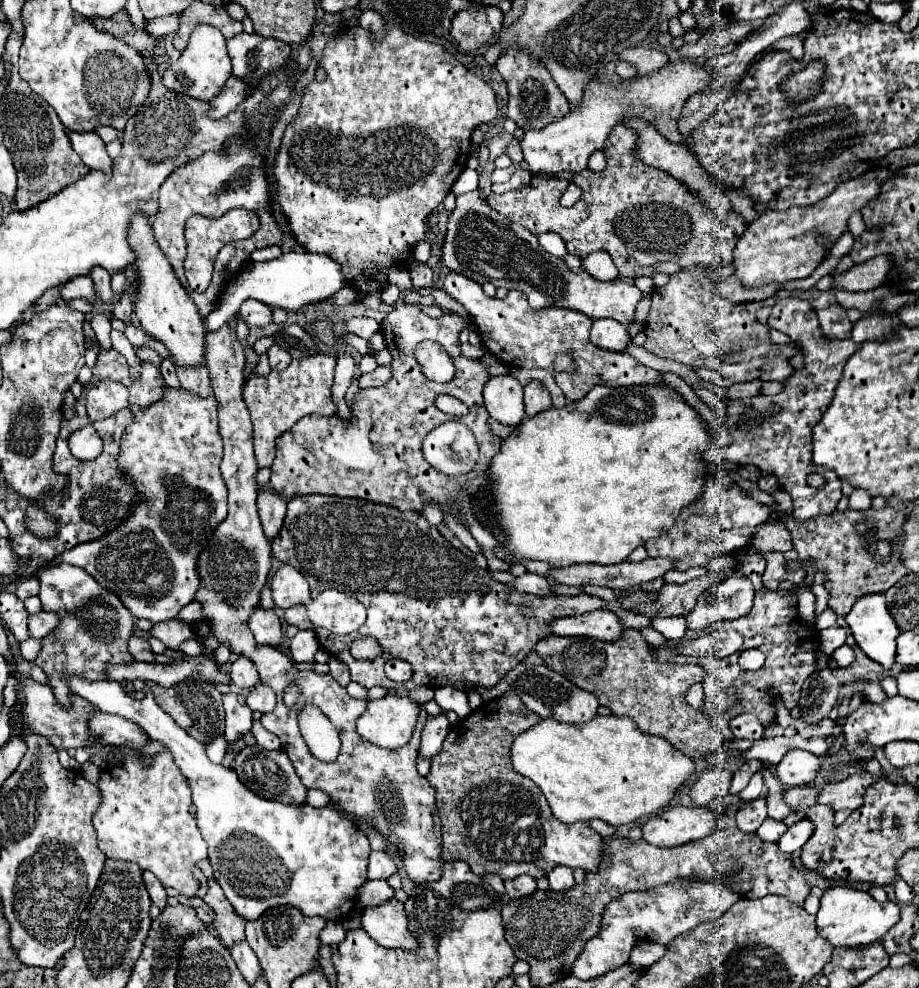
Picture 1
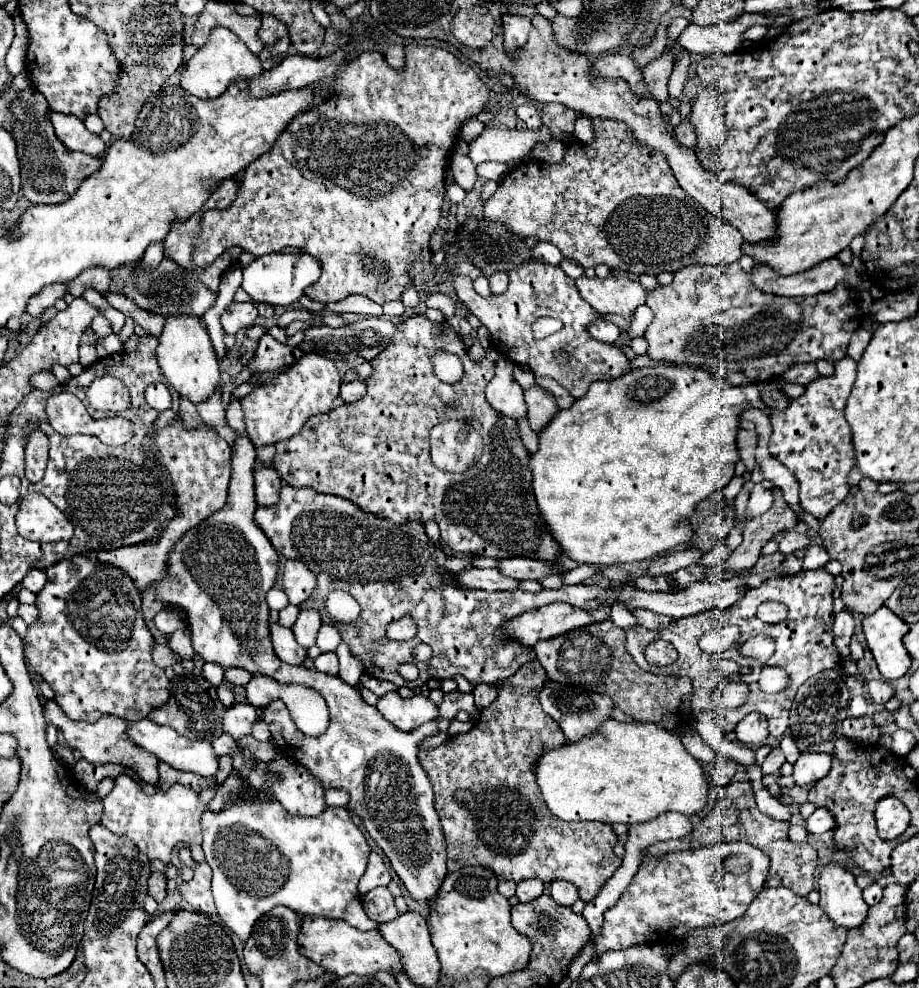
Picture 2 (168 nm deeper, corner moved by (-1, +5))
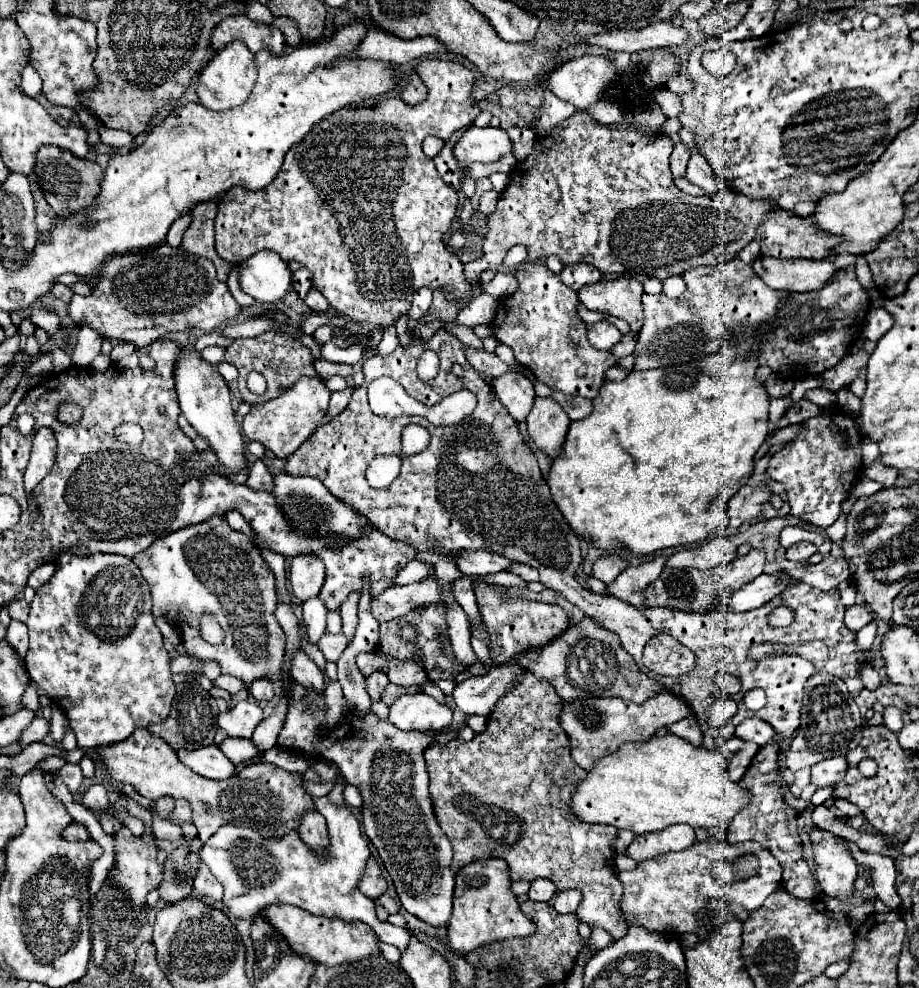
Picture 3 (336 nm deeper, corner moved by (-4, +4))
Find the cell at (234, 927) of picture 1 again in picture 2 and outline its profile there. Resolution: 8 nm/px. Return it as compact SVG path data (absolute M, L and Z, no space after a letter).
M187 847L181 849L179 857L185 865L193 867L193 871L195 871L191 881L179 885L181 897L193 907L193 911L205 913L205 915L217 915L215 905L213 905L213 897L211 897L211 867L205 861L203 863L193 861Z

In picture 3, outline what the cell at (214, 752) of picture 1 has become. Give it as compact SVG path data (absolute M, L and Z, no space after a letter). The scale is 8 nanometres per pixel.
M212 744L212 746L202 746L198 750L188 750L180 748L176 750L176 756L182 764L192 768L196 774L212 780L226 780L234 776L234 764L224 756L224 752Z

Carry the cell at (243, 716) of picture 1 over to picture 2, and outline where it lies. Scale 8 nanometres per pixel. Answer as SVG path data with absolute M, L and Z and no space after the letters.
M235 703L223 715L223 731L233 739L241 739L251 733L251 725L257 719L257 709L249 703Z

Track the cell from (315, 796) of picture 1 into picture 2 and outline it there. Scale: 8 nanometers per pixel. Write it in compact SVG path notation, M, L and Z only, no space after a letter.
M327 789L325 791L325 801L331 807L347 807L349 795L343 789Z

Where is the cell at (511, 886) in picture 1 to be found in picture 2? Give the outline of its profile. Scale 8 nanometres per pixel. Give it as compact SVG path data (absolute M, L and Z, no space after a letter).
M527 879L527 881L521 881L517 885L517 893L519 901L533 901L537 897L543 895L543 883L539 879Z

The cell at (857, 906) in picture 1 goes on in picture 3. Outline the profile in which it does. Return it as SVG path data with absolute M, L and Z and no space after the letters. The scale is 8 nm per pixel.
M820 828L810 832L816 856L816 878L820 890L836 900L854 898L854 880L858 878L858 864L848 848L838 842L832 832Z

